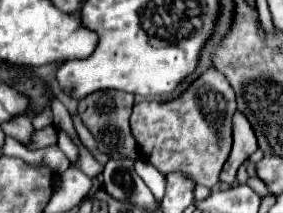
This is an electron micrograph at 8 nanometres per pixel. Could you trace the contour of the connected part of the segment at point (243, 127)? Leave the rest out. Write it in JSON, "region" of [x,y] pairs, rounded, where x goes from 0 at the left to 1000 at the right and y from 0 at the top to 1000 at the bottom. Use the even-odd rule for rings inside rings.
{"region":[[[830,531],[823,549],[823,709],[781,803],[781,850],[830,850],[845,775],[859,775],[887,718],[908,709],[908,643],[859,531]]]}

